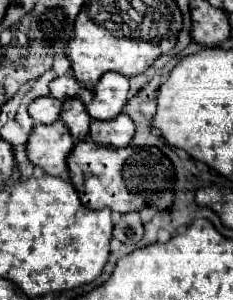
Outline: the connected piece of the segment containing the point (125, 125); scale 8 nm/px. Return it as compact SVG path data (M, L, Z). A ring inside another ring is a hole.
M121 113L111 121L91 121L89 137L99 145L113 145L113 147L127 147L133 139L135 123L129 115Z

